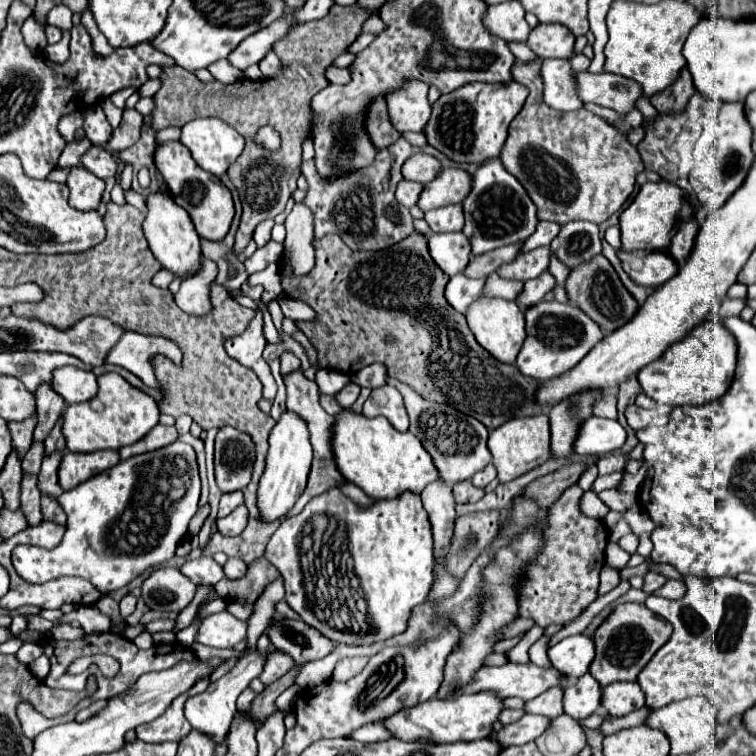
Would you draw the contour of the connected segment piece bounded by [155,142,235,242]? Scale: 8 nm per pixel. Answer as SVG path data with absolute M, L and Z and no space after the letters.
M167 142L163 146L157 146L155 166L161 172L161 176L165 178L165 184L169 188L169 194L173 196L173 200L189 212L189 216L197 228L197 234L211 242L223 240L225 234L229 232L229 226L235 216L235 204L233 204L233 196L231 196L229 188L223 186L217 176L199 168L195 164L191 152L181 142Z

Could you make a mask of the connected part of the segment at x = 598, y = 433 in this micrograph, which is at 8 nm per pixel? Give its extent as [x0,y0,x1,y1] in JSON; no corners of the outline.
[573,416,625,456]

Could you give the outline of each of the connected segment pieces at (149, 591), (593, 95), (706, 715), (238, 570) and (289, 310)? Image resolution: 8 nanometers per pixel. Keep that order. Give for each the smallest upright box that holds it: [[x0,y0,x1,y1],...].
[[141,566,195,610],[575,72,643,114],[645,696,719,754],[223,558,247,578],[281,300,315,322]]

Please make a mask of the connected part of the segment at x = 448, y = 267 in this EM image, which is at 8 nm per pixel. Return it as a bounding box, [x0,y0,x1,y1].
[429,232,471,276]

